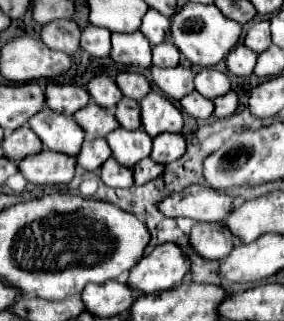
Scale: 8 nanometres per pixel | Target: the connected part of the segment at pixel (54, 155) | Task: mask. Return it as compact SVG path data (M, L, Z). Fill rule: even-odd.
M39 151L17 163L19 173L33 185L61 185L75 175L75 159L57 151Z

